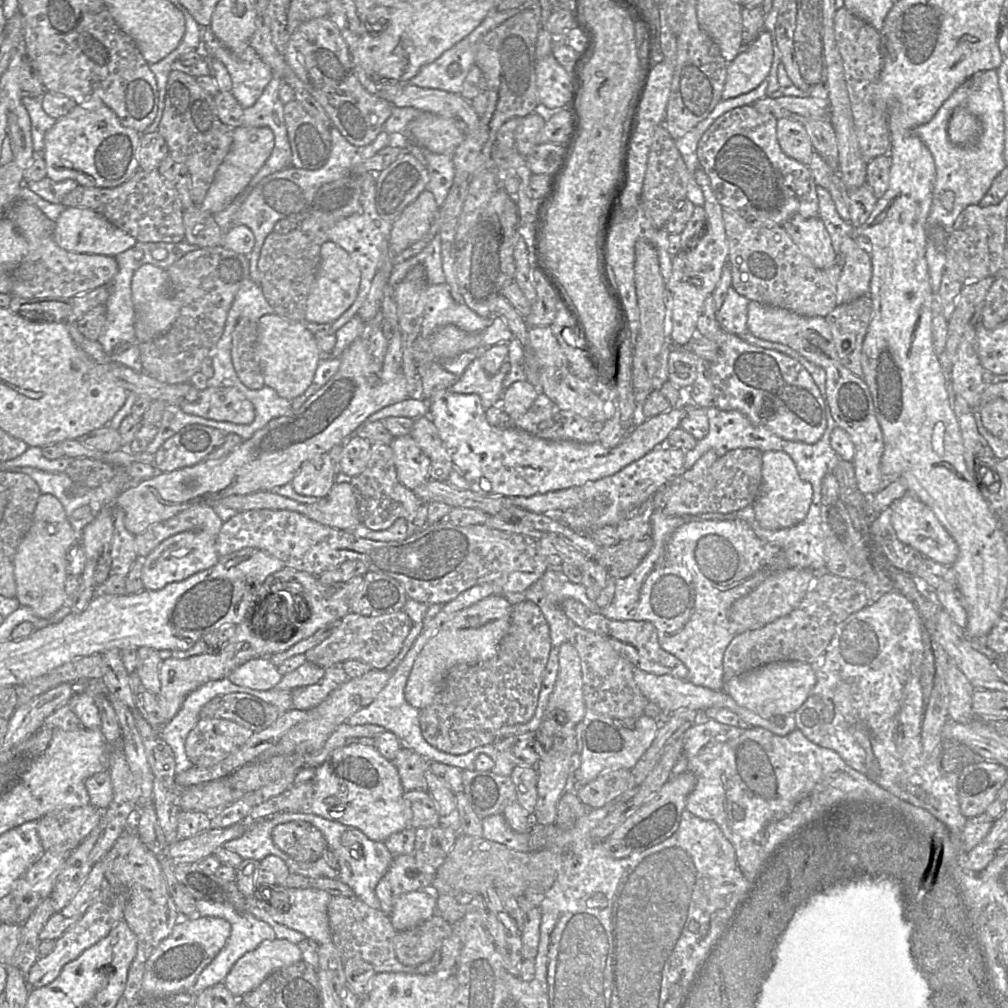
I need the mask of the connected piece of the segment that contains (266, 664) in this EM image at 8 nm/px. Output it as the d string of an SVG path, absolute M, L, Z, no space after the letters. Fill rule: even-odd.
M270 657L253 658L228 676L233 684L264 691L273 689L282 677Z

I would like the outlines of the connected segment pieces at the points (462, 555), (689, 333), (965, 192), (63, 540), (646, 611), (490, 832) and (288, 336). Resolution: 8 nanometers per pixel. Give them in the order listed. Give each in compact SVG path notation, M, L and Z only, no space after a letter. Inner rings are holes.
M253 509L242 511L223 522L216 536L216 551L225 556L246 547L253 547L276 557L284 567L318 576L346 561L361 561L367 572L393 577L402 584L407 598L428 605L445 604L474 586L491 583L502 588L503 593L523 593L546 572L549 567L562 563L558 555L549 554L528 535L505 532L487 525L458 526L448 518L426 526L417 534L400 541L371 540L356 536L352 531L321 525L307 516L289 510Z
M700 166L695 171L695 180L704 195L707 232L695 249L691 251L682 249L672 257L672 272L666 283L666 289L671 293L673 300L671 342L676 347L686 346L698 335L697 323L704 301L713 294L728 262L728 242L722 218L723 207L715 197L708 175Z
M989 70L973 75L954 90L928 123L913 128L911 133L918 136L929 149L936 169L932 205L927 218L926 260L931 289L937 297L946 269L946 255L943 248L929 240L929 232L932 232L934 227L941 227L949 236L960 213L969 205L979 204L994 179L1007 166L1004 158L1004 108L997 71ZM957 107L966 108L981 122L982 133L972 146L957 146L952 144L948 138L948 122ZM946 190L952 190L955 193L952 210L947 210L942 203L942 194Z
M41 494L31 527L19 544L14 557L15 597L20 605L31 608L34 615L45 619L67 604L67 552L77 543L79 540L61 502L51 494Z
M660 512L651 515L651 536L653 545L648 554L636 567L636 569L624 578L615 579L615 594L611 604L602 608L601 614L611 620L624 621L650 621L654 624L658 633L658 640L661 647L678 658L688 669L687 679L698 686L703 686L715 691L721 691L724 688L723 682L723 656L726 648L735 637L735 633L731 631L728 612L731 605L739 598L747 595L755 589L770 574L789 569L789 565L785 561L784 549L776 545L772 545L761 540L750 529L746 522L742 520L704 520L691 521L693 515L665 517Z
M502 814L488 816L482 819L483 838L505 845L518 852L529 851L529 832L518 833L506 822Z
M266 314L257 321L257 341L254 357L264 378L264 386L292 402L302 395L313 381L315 371L323 357L315 335L305 322L297 322L278 314Z

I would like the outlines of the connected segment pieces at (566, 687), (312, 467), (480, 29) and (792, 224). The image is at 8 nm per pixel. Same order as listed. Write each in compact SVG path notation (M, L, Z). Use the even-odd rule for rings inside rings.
M568 641L560 647L558 675L546 711L555 709L564 711L575 726L583 721L586 711L580 657Z
M328 453L305 461L290 484L299 495L323 498L335 484L337 469Z
M515 8L505 11L496 10L492 12L468 36L459 41L449 50L445 51L434 62L423 66L409 83L421 88L437 89L449 93L460 94L467 74L472 65L475 64L476 50L481 39L504 21L517 15L522 9L523 8Z
M794 215L782 227L816 268L825 270L836 264L830 235L819 217Z

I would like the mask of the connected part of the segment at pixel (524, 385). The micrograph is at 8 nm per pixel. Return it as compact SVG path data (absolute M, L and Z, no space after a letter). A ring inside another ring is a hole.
M526 379L515 381L504 389L501 409L510 416L513 425L516 420L528 411L541 391L542 387L537 389Z

